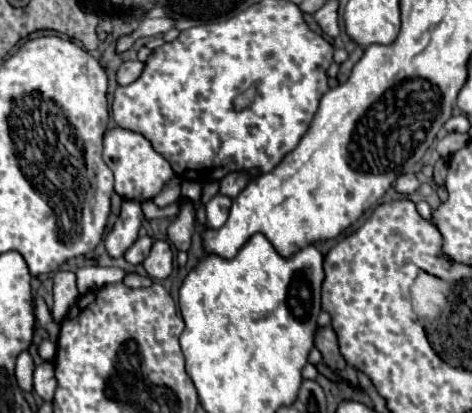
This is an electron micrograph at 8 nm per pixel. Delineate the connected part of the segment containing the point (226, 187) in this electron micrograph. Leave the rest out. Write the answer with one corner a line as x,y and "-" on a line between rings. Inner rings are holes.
229,173
229,175
225,175
225,177
221,179
219,193
235,199
247,183
249,183
249,175
247,175
247,173

